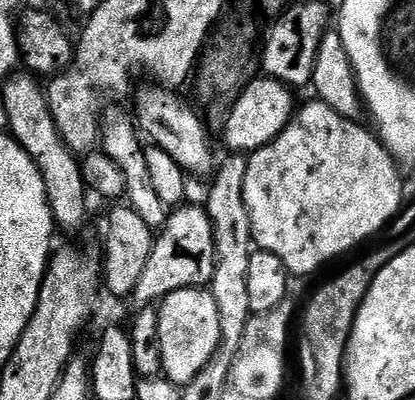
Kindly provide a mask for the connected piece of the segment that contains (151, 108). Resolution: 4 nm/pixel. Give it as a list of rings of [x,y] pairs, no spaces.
[[[155,83],[147,84],[142,86],[141,89],[139,86],[134,93],[134,98],[136,97],[134,117],[142,130],[143,136],[152,145],[162,147],[162,151],[166,151],[166,155],[170,155],[170,159],[174,159],[174,163],[178,163],[178,167],[182,167],[185,174],[192,176],[193,173],[196,177],[211,178],[217,168],[218,161],[217,158],[212,158],[212,145],[208,142],[210,129],[205,118],[203,121],[179,97],[181,95],[179,92],[166,89],[164,86]]]

